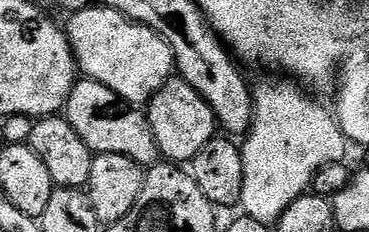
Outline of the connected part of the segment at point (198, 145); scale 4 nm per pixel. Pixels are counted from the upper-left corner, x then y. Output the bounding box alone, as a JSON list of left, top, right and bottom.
[147,78,219,162]

